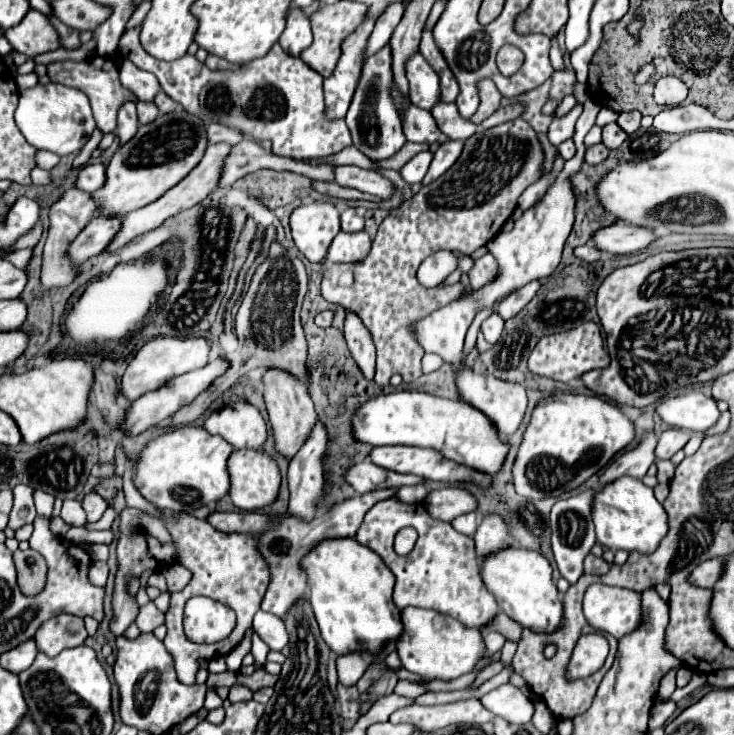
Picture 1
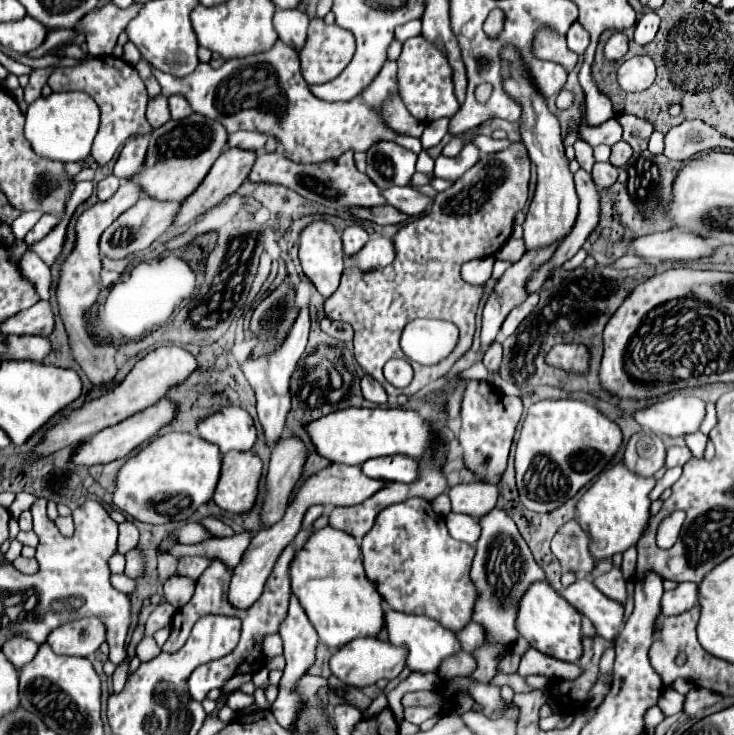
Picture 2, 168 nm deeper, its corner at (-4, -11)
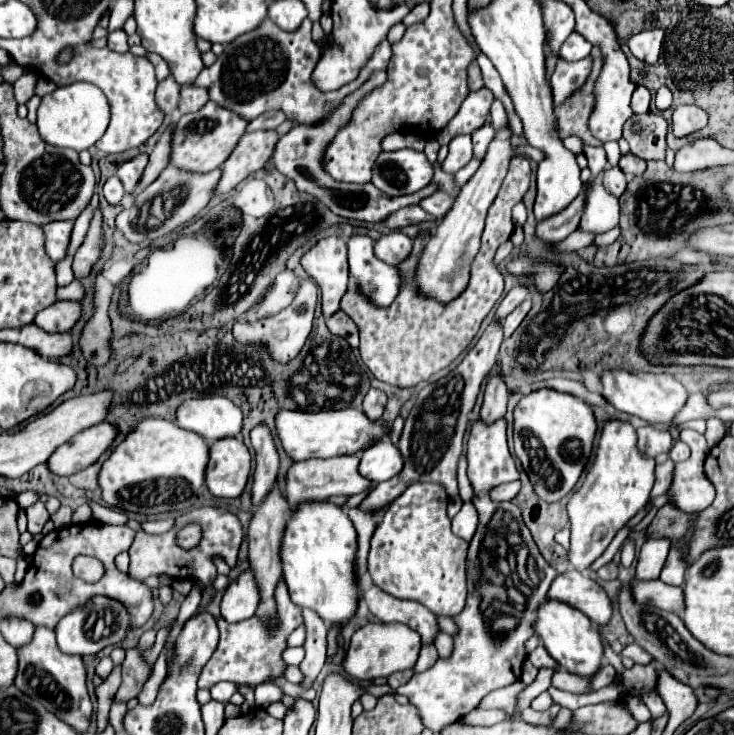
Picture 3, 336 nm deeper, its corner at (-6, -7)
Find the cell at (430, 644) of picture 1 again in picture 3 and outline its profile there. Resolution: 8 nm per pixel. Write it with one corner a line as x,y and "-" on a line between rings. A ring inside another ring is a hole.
370,587
368,593
364,591
364,601
372,615
378,617
382,623
404,623
410,629
414,629
422,645
432,645
440,633
438,619
432,611
428,611
424,605
416,601
400,601
392,595
380,591
378,587

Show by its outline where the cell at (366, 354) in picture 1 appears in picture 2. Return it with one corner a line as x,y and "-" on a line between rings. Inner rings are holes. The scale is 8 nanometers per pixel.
366,375
360,381
362,381
362,395
364,395
364,399
368,399
368,401
372,401
376,405
384,405
386,403
388,395
386,395
386,391
382,389
382,385
376,379
370,379
370,375

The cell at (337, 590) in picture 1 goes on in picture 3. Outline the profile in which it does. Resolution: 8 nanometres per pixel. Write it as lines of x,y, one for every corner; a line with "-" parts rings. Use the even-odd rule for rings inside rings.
326,501
302,503
302,507
292,513
282,541
282,575
292,601
316,611
328,625
350,621
362,599
356,577
356,551
356,529
340,507

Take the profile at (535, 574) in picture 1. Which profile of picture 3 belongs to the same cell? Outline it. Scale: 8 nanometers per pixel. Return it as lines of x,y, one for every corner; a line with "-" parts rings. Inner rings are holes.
546,599
536,609
536,619
532,623
534,633
540,637
546,651
558,661
558,665
570,673
578,673
584,677
594,675
602,665
602,637
592,621
574,607
560,603
556,599

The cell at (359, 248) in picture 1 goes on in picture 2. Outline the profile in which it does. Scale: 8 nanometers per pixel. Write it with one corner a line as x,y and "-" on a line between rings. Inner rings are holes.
372,237
366,247
362,247
360,255
350,259
358,269
382,269
394,261
394,241
386,237

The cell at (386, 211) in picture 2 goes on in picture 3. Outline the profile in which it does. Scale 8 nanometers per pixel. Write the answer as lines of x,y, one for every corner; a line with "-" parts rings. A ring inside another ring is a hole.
408,205
408,207
402,207
400,211
388,215
384,225
390,229
402,229
410,223
422,223
422,221
434,221
434,217
428,215
426,211
422,211
418,205

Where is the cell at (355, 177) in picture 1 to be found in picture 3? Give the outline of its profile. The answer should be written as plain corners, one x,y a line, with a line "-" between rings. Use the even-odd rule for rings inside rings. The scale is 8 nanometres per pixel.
434,191
428,199
422,199
418,205
434,217
444,217
446,211
452,207
452,203
454,203
454,197
450,197
444,191

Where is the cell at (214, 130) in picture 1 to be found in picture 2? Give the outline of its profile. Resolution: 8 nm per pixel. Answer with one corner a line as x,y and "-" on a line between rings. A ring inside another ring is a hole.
236,131
228,137
226,147
240,147
240,149
248,149
248,151
258,151
264,147
266,139
268,137
258,131

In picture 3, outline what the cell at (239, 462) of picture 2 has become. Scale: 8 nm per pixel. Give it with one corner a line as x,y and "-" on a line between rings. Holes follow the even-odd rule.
240,437
220,439
210,447
206,485
214,497
236,499
246,489
252,455

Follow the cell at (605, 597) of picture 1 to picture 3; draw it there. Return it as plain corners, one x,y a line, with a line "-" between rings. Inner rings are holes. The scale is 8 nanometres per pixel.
578,571
560,573
554,579
548,597
580,609
598,625
606,625
612,617
612,601
606,591
594,579

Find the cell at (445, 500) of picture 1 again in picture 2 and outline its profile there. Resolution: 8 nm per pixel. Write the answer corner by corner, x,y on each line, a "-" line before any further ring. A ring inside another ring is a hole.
472,481
472,483
454,485
448,491
448,495
452,499
454,513
464,513
464,515
472,515
472,517
480,519
482,515
486,515
488,511
492,511
496,507
500,491
496,485

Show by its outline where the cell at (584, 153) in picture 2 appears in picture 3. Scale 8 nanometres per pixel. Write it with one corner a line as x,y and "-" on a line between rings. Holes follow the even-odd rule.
584,145
584,155
588,159
588,169
592,171
592,177
598,177
606,169
606,153
602,147
590,147

